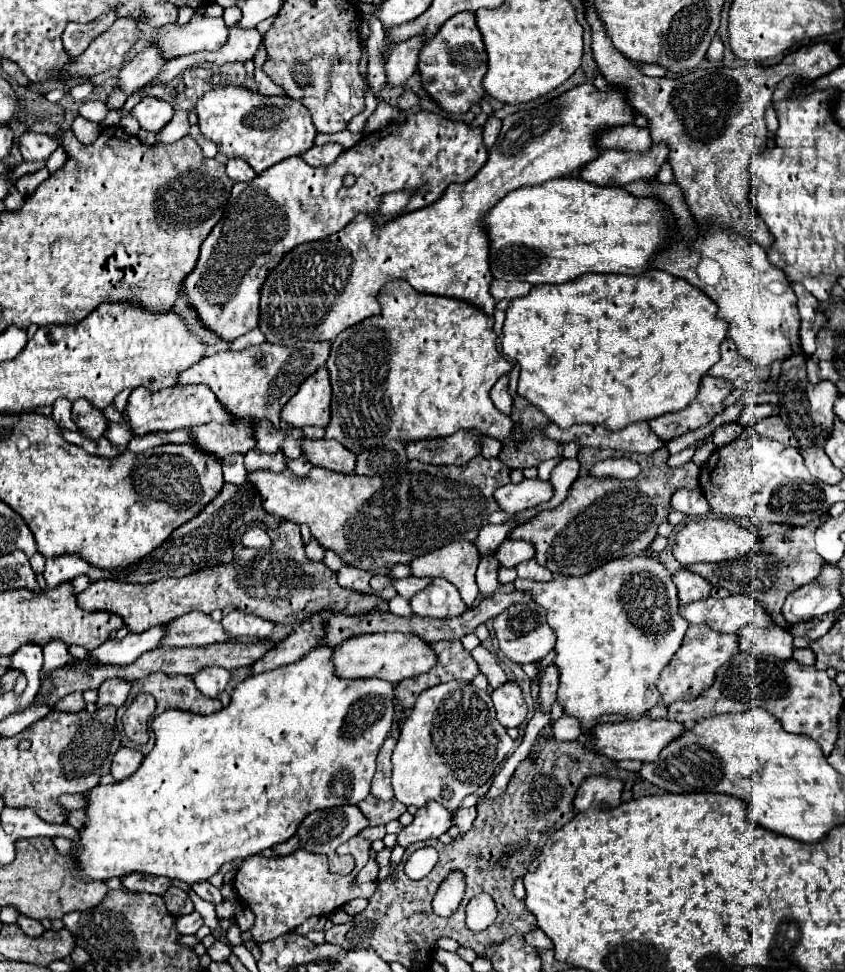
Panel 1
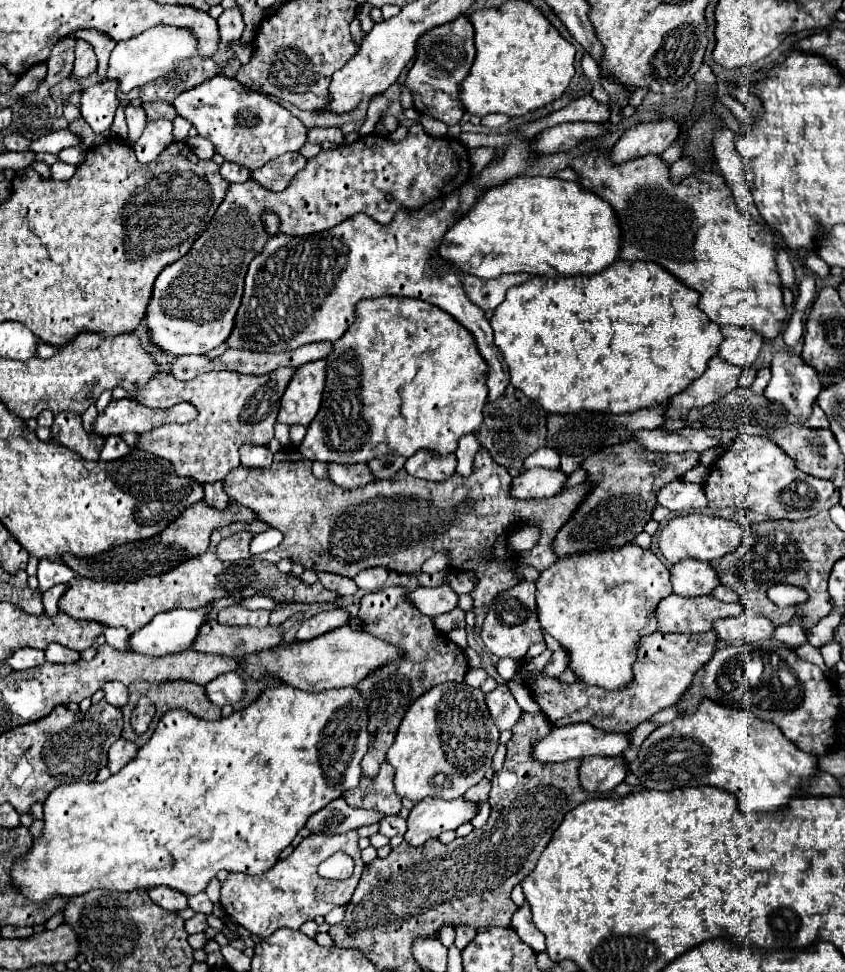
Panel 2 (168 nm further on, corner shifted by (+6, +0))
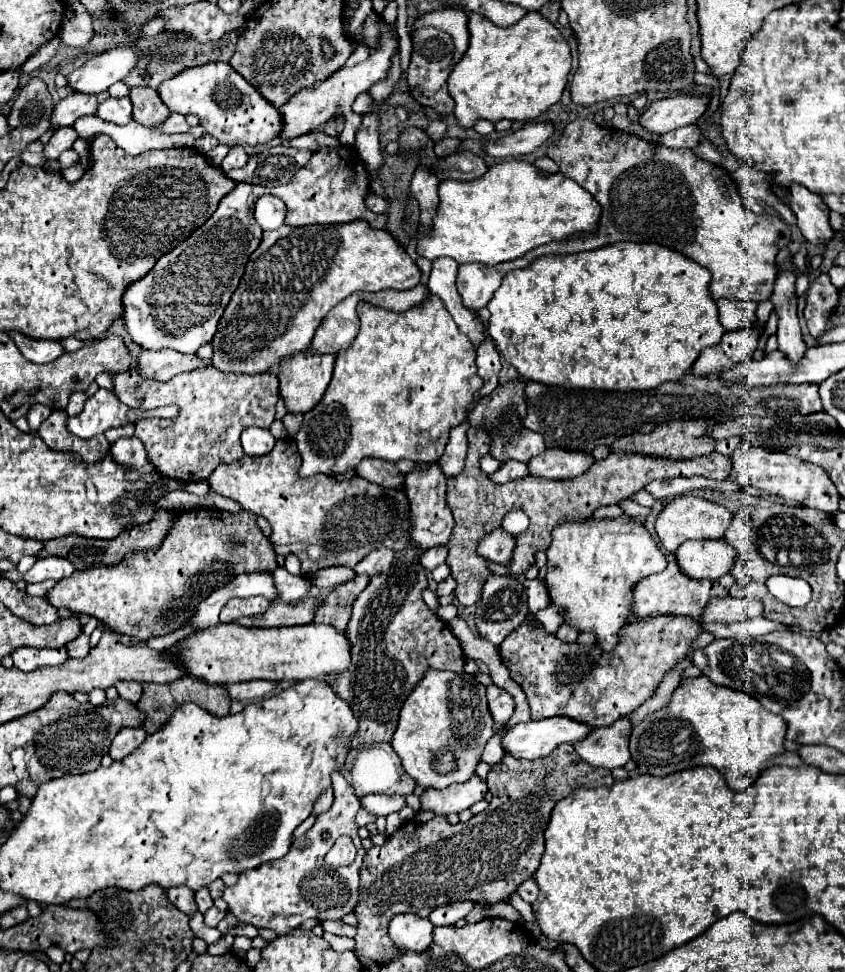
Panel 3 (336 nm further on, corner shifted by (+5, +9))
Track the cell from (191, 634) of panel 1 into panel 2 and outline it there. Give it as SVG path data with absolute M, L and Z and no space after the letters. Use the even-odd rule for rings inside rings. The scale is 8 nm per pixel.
M207 621L201 627L193 649L237 659L247 653L271 649L273 645L281 643L281 639L283 639L283 633L279 631L279 627L273 627L273 625L267 625L265 629L223 627L217 621Z

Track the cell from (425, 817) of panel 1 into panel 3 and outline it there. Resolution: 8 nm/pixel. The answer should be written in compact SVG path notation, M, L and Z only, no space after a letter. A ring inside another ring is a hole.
M478 776L470 778L470 782L464 784L450 784L442 790L424 790L420 796L422 812L432 812L434 816L450 816L460 814L462 810L470 808L472 804L484 800L488 788L486 782Z

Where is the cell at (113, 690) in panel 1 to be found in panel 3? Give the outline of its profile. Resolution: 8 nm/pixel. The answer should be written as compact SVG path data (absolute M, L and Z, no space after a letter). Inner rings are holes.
M120 680L120 682L116 682L114 688L118 690L118 696L120 698L124 698L124 700L128 700L132 704L136 704L140 700L142 686L138 682L124 682L124 680Z

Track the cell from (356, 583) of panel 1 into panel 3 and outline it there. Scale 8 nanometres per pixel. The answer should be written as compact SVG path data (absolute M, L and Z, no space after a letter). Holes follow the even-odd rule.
M324 568L324 570L318 570L314 574L312 584L314 586L320 586L320 588L334 588L334 586L340 586L348 580L352 580L356 576L354 570L344 570L344 568Z

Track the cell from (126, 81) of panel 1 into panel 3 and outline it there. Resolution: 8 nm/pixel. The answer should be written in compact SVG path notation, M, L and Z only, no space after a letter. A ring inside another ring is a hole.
M72 92L64 100L60 100L52 112L52 128L62 128L62 126L72 126L76 118L86 116L86 114L96 114L98 104L104 102L110 94L82 94L82 92Z

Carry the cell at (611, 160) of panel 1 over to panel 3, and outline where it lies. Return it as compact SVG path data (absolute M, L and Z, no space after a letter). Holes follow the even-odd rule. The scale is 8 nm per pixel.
M688 94L656 100L640 114L640 126L662 136L676 128L696 124L696 120L706 112L708 104L708 98L692 98Z

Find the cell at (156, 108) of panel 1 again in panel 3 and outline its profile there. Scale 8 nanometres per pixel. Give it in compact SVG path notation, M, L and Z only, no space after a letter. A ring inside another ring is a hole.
M108 98L98 106L96 116L114 124L132 122L132 100L130 98Z

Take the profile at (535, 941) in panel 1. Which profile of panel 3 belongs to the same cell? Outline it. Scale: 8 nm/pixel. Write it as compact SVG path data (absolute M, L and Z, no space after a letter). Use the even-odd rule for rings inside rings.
M530 878L530 880L524 882L524 884L520 884L516 892L522 896L524 902L534 902L534 900L538 898L538 886L536 886L534 878Z

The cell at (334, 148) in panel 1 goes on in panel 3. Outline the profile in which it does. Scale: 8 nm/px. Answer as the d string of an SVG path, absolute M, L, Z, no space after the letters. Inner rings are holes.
M274 146L256 156L250 156L244 168L228 172L236 182L248 182L258 186L282 186L292 180L292 176L308 160L308 152L296 150L292 146Z

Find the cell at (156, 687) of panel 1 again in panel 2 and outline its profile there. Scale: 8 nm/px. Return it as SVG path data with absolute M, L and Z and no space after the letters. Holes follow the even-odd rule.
M137 681L129 685L129 703L121 709L125 719L125 733L131 735L131 711L135 709L139 697L149 697L153 705L157 707L157 719L165 715L171 709L187 709L199 719L217 721L221 719L221 707L215 707L207 695L205 689L197 683L189 681L167 681L167 683L145 683Z

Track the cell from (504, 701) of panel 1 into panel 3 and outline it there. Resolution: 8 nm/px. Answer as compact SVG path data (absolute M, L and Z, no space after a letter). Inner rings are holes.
M490 684L488 690L488 708L492 712L492 718L494 718L494 726L496 730L506 726L506 722L512 718L514 714L514 700L512 696L508 696L508 692L496 684Z

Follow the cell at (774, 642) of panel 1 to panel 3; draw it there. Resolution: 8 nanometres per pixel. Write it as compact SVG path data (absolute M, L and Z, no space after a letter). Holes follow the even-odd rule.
M746 596L746 598L714 598L708 602L702 614L704 624L720 622L720 624L730 624L730 622L742 622L748 618L758 618L762 616L764 606L758 598Z

